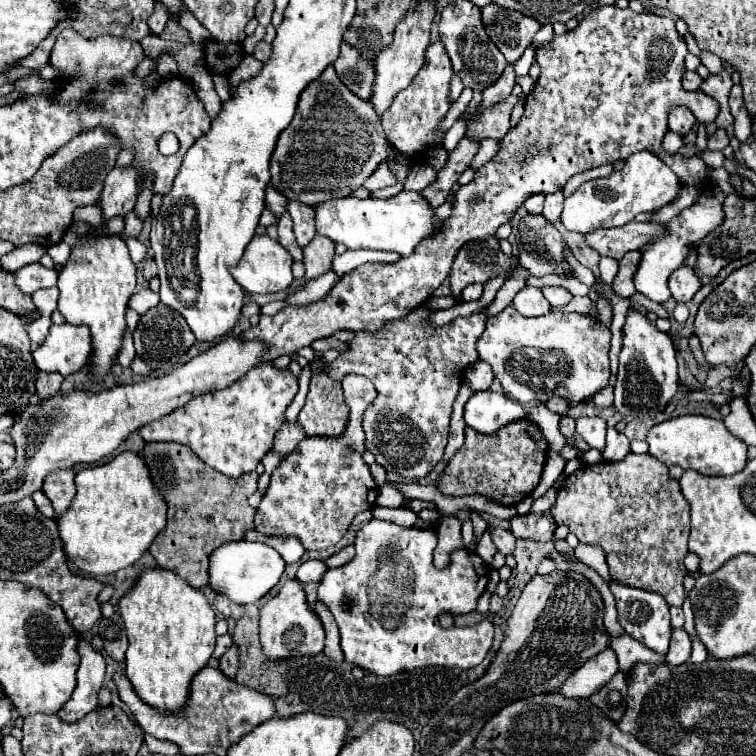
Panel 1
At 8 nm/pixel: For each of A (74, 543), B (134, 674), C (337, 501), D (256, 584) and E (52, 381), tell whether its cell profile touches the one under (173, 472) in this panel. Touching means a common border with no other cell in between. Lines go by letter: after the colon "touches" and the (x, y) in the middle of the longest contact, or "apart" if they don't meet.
A: touches (161, 493)
B: touches (179, 576)
C: touches (254, 518)
D: touches (211, 554)
E: apart

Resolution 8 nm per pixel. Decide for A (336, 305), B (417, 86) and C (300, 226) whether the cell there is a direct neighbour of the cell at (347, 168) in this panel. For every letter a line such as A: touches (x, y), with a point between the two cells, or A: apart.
A: apart
B: touches (385, 133)
C: touches (302, 203)

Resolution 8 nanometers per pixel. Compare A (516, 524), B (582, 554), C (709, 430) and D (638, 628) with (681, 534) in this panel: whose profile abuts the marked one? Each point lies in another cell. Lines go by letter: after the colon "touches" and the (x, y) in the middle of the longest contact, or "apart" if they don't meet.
A: touches (552, 517)
B: touches (602, 550)
C: touches (658, 459)
D: touches (641, 589)

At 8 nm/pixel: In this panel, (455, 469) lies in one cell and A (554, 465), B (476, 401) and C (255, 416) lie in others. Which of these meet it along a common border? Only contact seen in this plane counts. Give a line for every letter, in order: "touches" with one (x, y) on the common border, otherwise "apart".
A: touches (540, 475)
B: touches (497, 430)
C: apart

